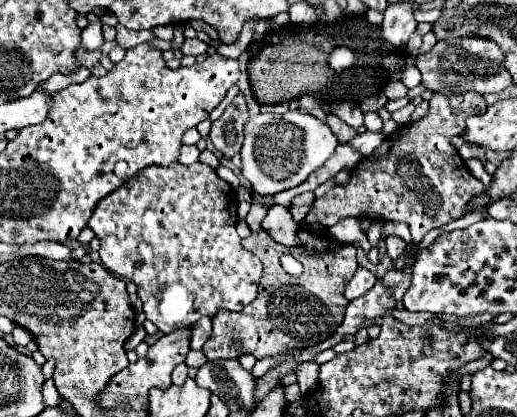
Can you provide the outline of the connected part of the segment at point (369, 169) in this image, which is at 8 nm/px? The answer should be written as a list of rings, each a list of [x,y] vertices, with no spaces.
[[[474,91],[460,95],[434,93],[428,115],[386,137],[386,141],[352,171],[348,185],[334,187],[328,195],[312,203],[306,221],[324,227],[332,227],[348,217],[402,221],[410,227],[412,241],[418,245],[428,231],[468,215],[468,203],[486,189],[476,177],[472,177],[450,139],[464,131],[464,121],[470,115],[480,115],[486,107],[484,97]]]

